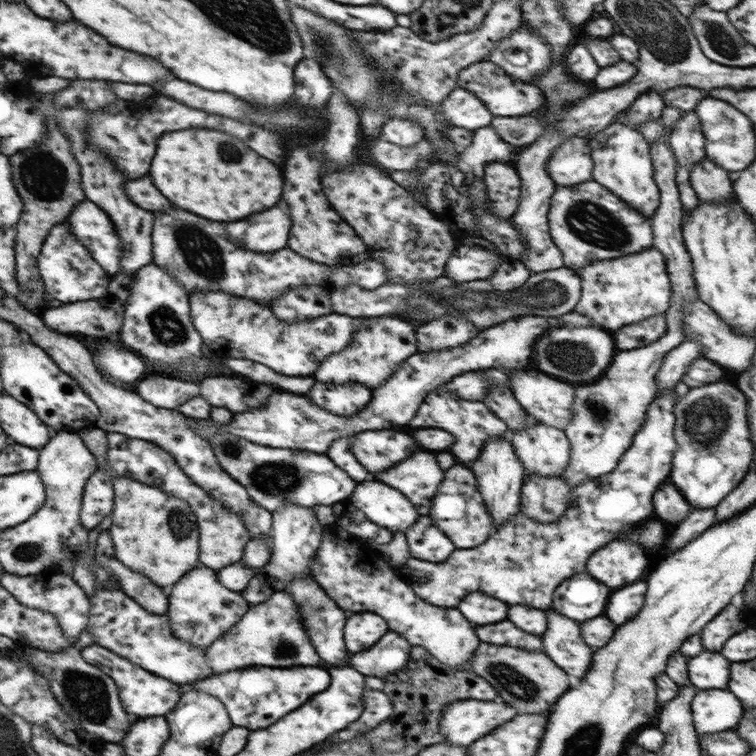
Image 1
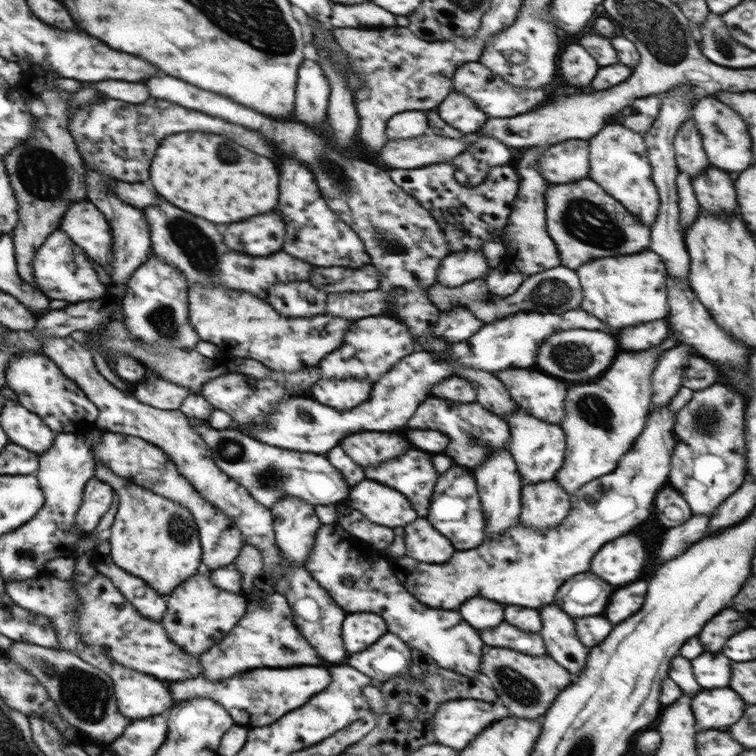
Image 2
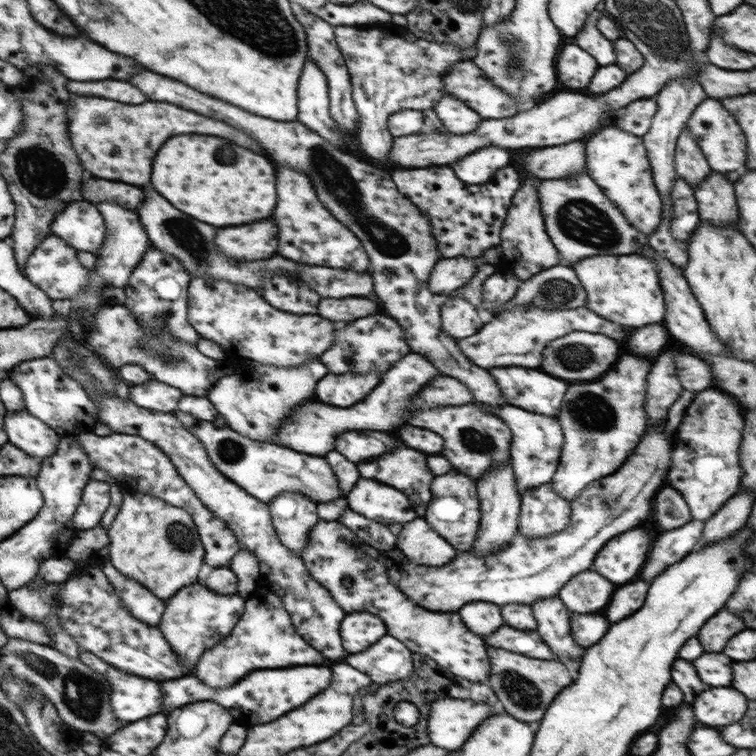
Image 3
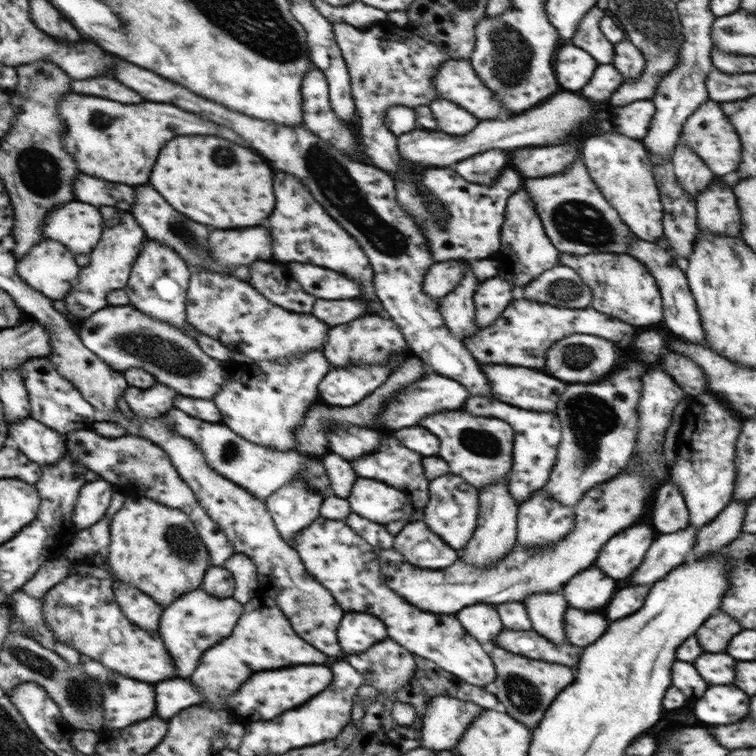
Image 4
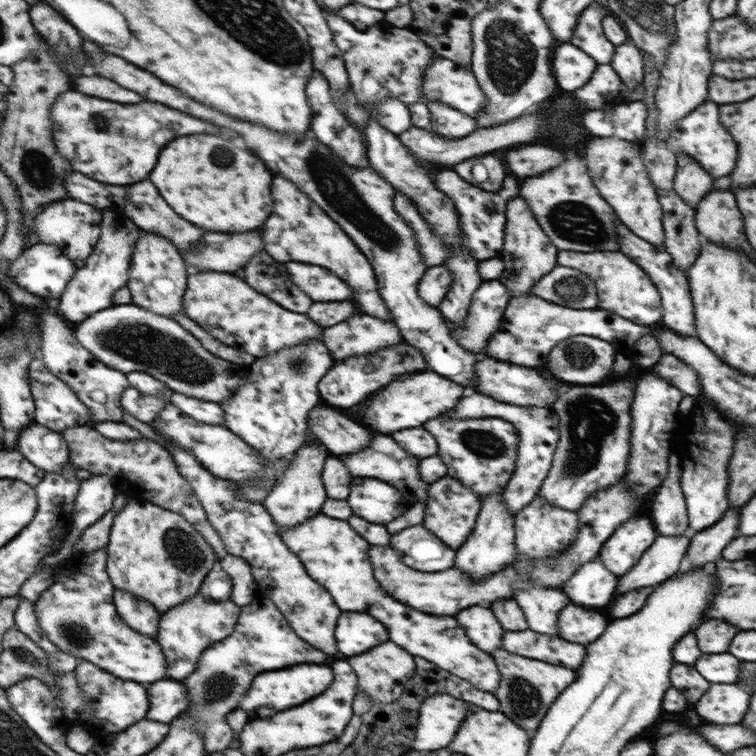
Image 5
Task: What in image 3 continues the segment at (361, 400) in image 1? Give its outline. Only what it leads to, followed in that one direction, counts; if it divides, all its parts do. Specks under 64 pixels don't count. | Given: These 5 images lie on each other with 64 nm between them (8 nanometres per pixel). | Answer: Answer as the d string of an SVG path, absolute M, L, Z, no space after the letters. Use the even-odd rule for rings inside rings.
M346 372L342 376L327 374L316 383L314 400L336 406L350 408L364 400L374 390L382 372Z

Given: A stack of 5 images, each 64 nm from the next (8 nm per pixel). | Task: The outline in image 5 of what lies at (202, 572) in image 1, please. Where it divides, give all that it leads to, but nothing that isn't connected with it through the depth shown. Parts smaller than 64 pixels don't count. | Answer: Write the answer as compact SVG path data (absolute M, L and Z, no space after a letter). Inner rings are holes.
M202 593L182 601L161 614L156 641L166 657L166 678L182 681L190 676L201 660L202 652L215 642L224 640L234 632L240 607L234 601L215 601Z

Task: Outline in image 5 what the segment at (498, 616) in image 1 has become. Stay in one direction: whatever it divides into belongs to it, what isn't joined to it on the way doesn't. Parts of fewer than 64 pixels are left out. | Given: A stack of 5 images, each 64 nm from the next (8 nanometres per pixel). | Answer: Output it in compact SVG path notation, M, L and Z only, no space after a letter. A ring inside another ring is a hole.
M472 606L456 614L456 620L466 628L466 635L476 647L492 654L492 651L502 648L502 635L504 630L496 620L490 608Z

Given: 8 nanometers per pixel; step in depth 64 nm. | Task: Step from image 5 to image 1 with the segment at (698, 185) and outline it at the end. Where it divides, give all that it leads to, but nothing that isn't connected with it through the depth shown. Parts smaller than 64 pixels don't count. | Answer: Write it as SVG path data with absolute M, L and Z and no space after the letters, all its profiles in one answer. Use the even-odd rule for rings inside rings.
M685 111L680 119L672 126L669 134L669 144L675 154L677 164L694 167L696 163L702 163L706 159L705 138L700 126L700 119L694 111Z

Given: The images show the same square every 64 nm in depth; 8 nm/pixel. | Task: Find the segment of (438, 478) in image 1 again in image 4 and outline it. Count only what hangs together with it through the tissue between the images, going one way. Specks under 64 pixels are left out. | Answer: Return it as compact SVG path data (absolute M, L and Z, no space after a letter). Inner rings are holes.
M386 438L382 442L382 448L378 448L378 452L370 454L370 456L362 456L360 460L352 462L354 470L358 472L360 478L374 478L374 480L382 480L384 484L392 484L394 488L406 492L412 496L414 506L418 510L424 510L424 506L429 502L428 500L428 478L424 474L422 468L422 456L418 456L418 452L404 448L396 438Z

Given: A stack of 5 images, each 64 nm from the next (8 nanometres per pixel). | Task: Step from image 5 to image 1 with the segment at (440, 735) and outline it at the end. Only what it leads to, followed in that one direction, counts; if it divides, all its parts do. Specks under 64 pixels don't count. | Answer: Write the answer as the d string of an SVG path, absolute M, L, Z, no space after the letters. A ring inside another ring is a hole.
M458 700L444 708L440 717L441 734L450 744L469 747L478 738L502 727L519 713L501 700Z

